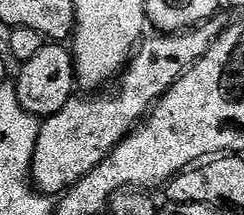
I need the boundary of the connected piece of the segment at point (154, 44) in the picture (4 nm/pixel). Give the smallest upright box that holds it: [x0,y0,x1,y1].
[30,17,228,197]

